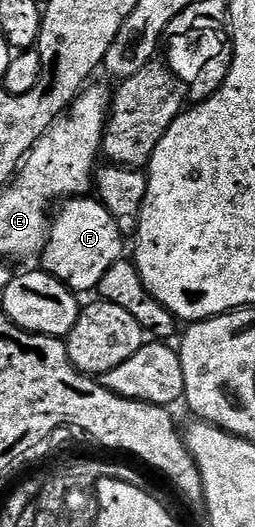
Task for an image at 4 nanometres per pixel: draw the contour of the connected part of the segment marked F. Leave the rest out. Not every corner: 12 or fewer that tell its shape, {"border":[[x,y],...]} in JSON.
{"border":[[92,196],[52,214],[40,268],[92,294],[126,238]]}

